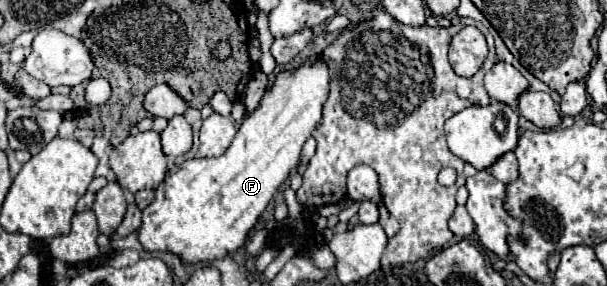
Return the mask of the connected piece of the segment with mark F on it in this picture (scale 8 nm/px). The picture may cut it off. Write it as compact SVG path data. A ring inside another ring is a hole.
M317 58L315 62L303 64L303 66L295 68L295 70L281 70L281 72L275 76L273 84L267 88L267 92L263 94L257 110L253 110L253 112L243 120L243 124L241 124L239 130L237 130L235 140L231 142L231 146L225 150L223 156L219 156L219 158L193 158L193 160L185 160L181 166L177 166L175 170L171 170L171 172L165 176L165 180L155 188L155 200L143 210L143 222L141 222L139 230L137 230L137 238L139 238L141 246L143 246L143 250L147 250L147 252L171 252L171 254L179 256L183 264L197 264L197 262L221 260L221 258L227 256L229 252L239 250L239 248L245 244L245 240L247 240L249 232L253 230L253 226L257 224L259 216L265 212L265 208L267 208L269 200L273 198L273 194L277 192L277 188L289 178L289 172L299 166L301 148L303 148L305 140L311 138L313 130L319 126L319 120L321 120L321 116L323 116L321 110L323 110L323 104L325 104L327 96L329 96L329 68L327 68L327 62L325 62L323 58Z

